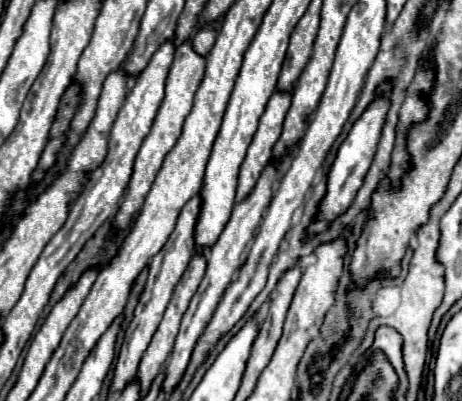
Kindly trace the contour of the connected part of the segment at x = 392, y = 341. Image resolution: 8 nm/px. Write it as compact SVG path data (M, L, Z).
M378 326L376 334L374 334L374 344L372 344L372 348L378 348L378 350L386 352L388 360L392 362L394 370L400 376L400 384L402 384L402 380L406 380L404 362L402 362L402 342L404 340L398 334L398 330L394 330L390 326Z

